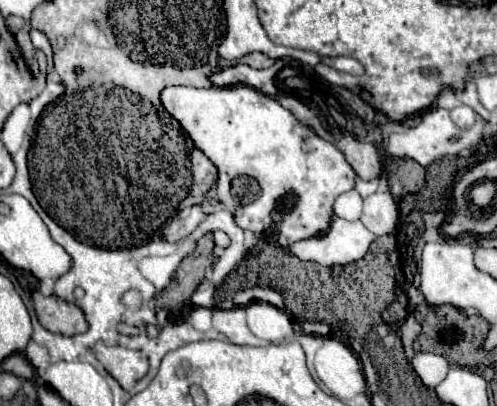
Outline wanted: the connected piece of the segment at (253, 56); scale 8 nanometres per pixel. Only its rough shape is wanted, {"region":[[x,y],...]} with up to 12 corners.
{"region":[[250,53],[242,59],[250,67],[264,69],[274,61],[262,53]]}

